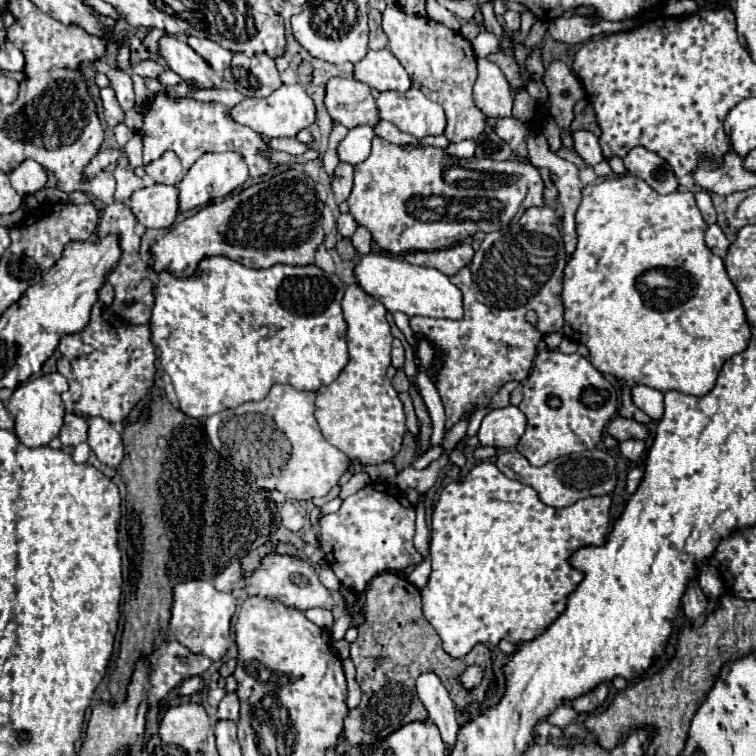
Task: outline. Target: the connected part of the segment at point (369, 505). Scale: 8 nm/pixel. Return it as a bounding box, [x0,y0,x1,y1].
[319,483,421,593]

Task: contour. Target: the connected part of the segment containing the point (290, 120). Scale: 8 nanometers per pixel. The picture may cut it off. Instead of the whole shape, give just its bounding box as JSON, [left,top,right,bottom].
[231,85,315,139]

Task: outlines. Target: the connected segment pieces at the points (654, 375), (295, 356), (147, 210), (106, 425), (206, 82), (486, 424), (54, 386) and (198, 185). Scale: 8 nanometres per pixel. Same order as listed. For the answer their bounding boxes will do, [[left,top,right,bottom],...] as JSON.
[[561,175,751,395],[151,257,349,417],[129,185,177,229],[89,417,125,467],[159,35,221,89],[477,405,527,449],[5,373,67,447],[177,151,249,211]]

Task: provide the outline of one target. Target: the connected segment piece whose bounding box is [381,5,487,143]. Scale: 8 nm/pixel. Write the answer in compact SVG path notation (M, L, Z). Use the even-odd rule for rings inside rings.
M387 5L381 27L389 37L389 51L409 73L413 87L417 87L431 101L439 103L447 115L445 135L455 141L477 139L487 127L487 115L473 101L473 85L477 81L477 61L471 43L457 31L451 31L429 17L411 15L399 5Z

